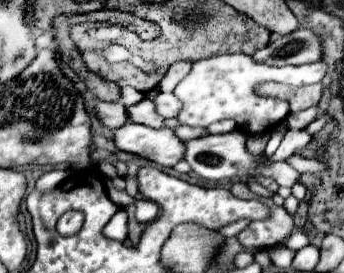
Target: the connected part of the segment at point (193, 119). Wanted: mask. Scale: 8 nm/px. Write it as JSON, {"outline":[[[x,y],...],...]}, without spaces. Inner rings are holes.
{"outline":[[[215,55],[209,59],[201,59],[193,63],[189,75],[175,87],[175,97],[181,101],[181,111],[177,121],[189,127],[209,127],[221,119],[233,119],[237,127],[247,135],[259,135],[282,122],[289,114],[289,104],[277,97],[263,97],[255,89],[265,81],[279,81],[285,85],[301,87],[319,83],[325,77],[327,65],[323,61],[307,63],[307,65],[285,65],[271,67],[263,63],[255,63],[249,55]]]}

